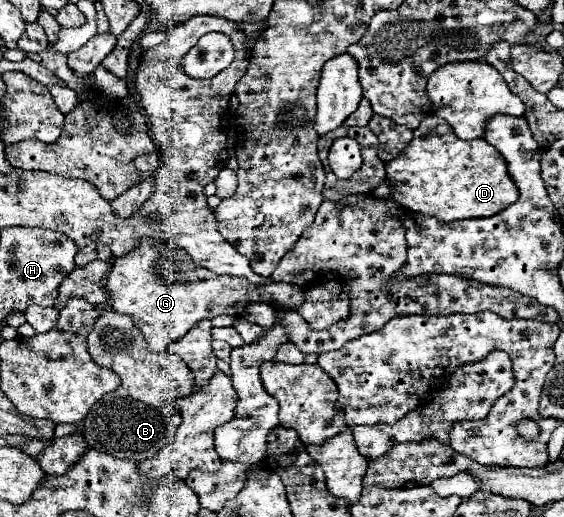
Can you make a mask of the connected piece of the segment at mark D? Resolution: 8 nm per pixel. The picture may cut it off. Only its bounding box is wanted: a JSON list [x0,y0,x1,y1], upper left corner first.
[385,114,519,222]

